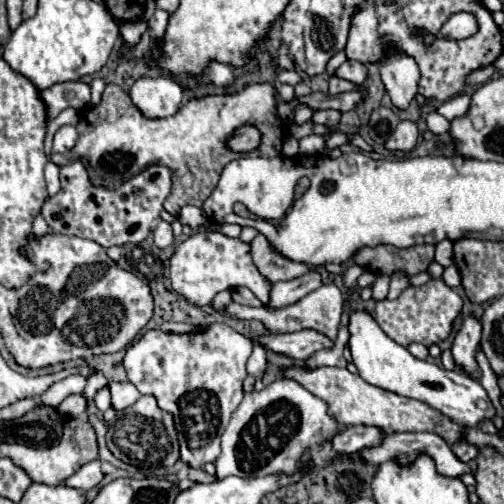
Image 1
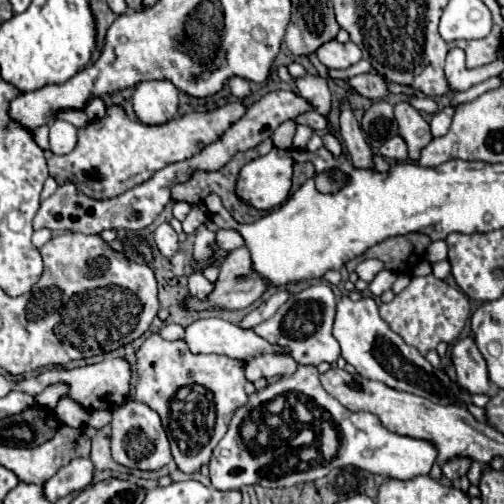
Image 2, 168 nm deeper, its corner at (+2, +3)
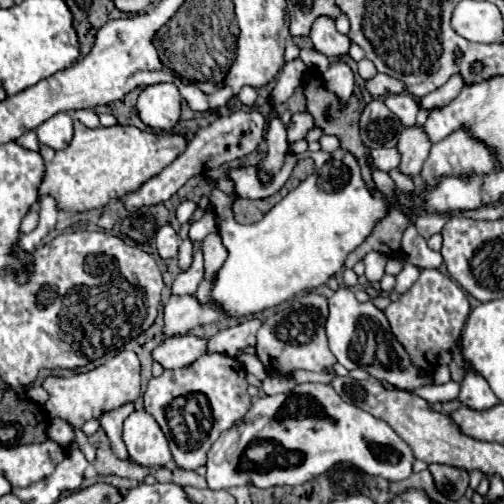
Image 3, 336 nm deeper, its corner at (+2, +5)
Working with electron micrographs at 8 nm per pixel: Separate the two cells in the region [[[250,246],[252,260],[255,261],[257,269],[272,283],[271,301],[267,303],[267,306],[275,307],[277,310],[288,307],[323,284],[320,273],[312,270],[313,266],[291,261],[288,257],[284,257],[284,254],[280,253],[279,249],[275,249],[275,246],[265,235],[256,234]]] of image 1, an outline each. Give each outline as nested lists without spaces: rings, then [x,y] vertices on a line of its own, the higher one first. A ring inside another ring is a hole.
[[[256,234],[251,243],[252,260],[255,261],[260,273],[267,277],[272,284],[278,281],[289,281],[308,273],[313,266],[306,263],[291,261],[272,242],[262,234]]]
[[[310,270],[301,277],[272,284],[271,301],[267,303],[267,306],[278,310],[300,301],[302,297],[306,297],[308,293],[315,291],[323,284],[320,276],[318,271]]]

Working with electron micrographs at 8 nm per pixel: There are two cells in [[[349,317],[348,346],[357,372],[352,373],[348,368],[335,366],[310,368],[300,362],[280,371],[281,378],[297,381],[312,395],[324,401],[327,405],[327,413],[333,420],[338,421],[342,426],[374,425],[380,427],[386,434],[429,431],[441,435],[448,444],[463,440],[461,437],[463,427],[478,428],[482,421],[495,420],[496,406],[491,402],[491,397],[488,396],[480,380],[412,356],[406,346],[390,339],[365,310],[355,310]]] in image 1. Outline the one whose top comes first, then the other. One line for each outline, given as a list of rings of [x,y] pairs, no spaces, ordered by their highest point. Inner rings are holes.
[[[355,310],[349,317],[348,346],[357,372],[364,381],[397,395],[423,401],[463,427],[478,428],[482,421],[495,420],[496,406],[491,402],[491,397],[480,380],[412,356],[406,346],[390,339],[365,310]]]
[[[299,362],[283,368],[280,372],[281,378],[297,381],[312,395],[324,401],[329,417],[338,421],[342,426],[374,425],[380,427],[386,434],[429,431],[441,435],[448,444],[463,440],[461,437],[463,425],[453,423],[440,411],[436,411],[423,401],[403,397],[382,387],[371,385],[364,381],[358,372],[352,373],[348,368],[335,366],[310,368],[305,363]]]

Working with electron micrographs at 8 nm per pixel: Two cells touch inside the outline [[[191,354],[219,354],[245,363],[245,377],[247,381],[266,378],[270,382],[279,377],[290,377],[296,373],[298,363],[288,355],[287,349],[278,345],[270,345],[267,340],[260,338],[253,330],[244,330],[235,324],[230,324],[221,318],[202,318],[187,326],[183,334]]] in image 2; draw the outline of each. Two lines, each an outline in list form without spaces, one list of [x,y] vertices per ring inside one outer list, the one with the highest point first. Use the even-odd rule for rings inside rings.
[[[202,318],[187,326],[183,334],[183,342],[186,342],[191,354],[219,354],[248,363],[254,358],[264,354],[287,355],[287,349],[281,349],[278,345],[270,345],[267,340],[260,338],[253,330],[244,330],[235,324],[230,324],[221,318]]]
[[[264,354],[245,363],[245,377],[247,381],[266,378],[270,382],[279,377],[290,377],[296,373],[298,363],[290,355]]]

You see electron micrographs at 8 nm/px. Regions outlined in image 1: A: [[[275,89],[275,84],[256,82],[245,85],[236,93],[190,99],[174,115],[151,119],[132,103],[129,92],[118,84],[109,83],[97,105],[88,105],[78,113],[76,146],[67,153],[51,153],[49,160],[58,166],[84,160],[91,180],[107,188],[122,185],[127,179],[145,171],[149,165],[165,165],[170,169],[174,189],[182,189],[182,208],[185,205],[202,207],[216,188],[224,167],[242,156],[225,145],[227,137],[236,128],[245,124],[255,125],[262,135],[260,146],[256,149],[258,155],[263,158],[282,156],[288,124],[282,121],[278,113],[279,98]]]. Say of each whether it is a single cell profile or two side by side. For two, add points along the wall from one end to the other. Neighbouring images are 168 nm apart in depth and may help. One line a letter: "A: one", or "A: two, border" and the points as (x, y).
A: one

